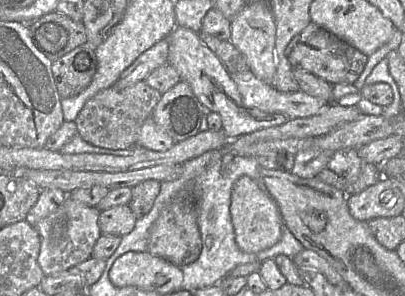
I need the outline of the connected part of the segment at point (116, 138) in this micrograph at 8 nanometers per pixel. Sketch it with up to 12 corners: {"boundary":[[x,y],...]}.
{"boundary":[[139,81],[90,98],[75,123],[88,143],[136,145],[162,94]]}

